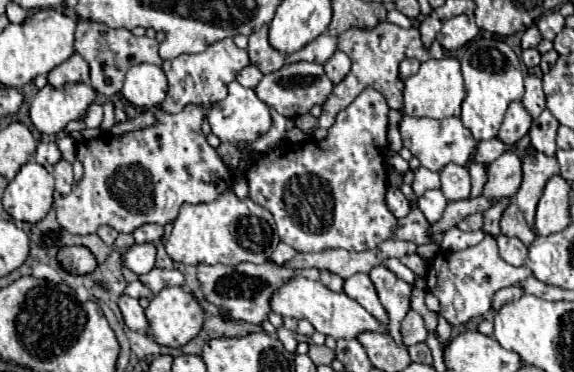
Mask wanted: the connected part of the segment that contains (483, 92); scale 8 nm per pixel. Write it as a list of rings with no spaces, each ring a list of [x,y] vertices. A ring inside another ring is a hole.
[[[478,37],[474,39],[462,57],[462,75],[466,85],[466,99],[462,101],[462,123],[472,131],[476,141],[488,141],[498,135],[504,113],[512,101],[520,101],[524,95],[524,75],[516,53],[498,39]]]

